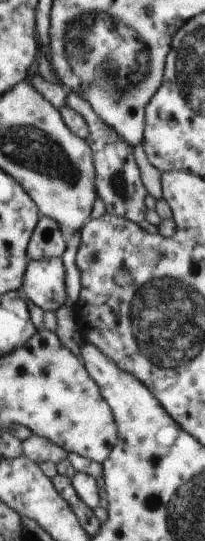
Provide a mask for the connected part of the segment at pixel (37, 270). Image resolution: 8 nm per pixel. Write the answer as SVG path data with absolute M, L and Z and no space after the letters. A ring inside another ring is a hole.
M62 258L30 259L22 293L46 312L63 310L68 301L66 263Z

